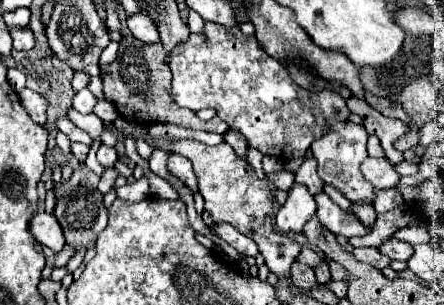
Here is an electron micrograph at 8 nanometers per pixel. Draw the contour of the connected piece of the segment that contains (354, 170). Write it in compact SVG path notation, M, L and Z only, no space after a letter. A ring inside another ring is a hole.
M331 121L329 123L329 131L317 139L313 145L311 145L311 151L313 151L313 157L317 159L317 171L319 171L319 177L333 185L339 193L343 193L353 205L361 205L361 203L373 203L375 201L375 187L363 177L359 165L363 163L363 159L367 157L367 131L361 127L361 125L355 125L351 121L347 123L341 123L341 121Z

